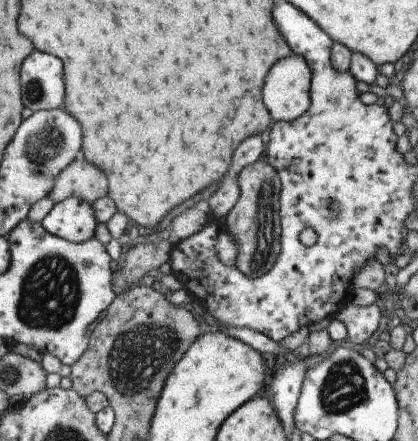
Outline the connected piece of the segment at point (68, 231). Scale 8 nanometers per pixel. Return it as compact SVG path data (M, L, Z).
M71 197L57 203L42 223L51 234L82 243L95 236L99 221L94 204L81 197Z

